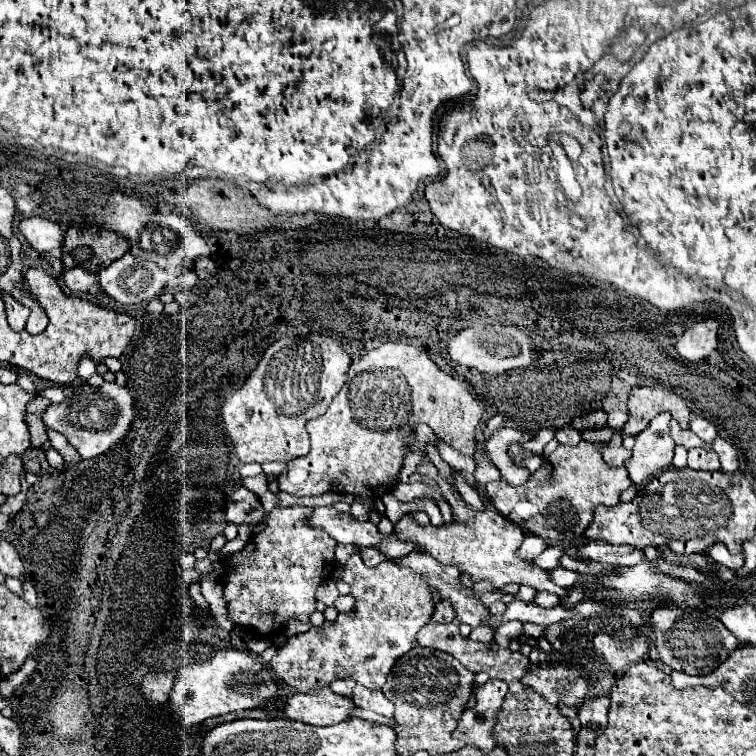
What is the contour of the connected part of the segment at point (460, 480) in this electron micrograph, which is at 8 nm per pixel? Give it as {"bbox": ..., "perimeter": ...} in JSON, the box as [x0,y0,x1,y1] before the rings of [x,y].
{"bbox":[452,469,484,509],"perimeter":[[[452,469],[452,477],[454,477],[454,485],[456,485],[458,493],[464,497],[464,501],[466,501],[470,507],[474,507],[474,509],[484,509],[484,503],[482,503],[480,495],[478,495],[476,485],[470,485],[470,483],[468,483],[458,471],[454,471],[454,469]]]}

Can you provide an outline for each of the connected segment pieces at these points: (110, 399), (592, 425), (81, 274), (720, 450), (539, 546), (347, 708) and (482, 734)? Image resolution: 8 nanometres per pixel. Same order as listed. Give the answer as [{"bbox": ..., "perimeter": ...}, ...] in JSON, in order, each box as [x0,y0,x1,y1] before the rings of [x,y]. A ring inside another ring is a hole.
[{"bbox":[42,383,132,459],"perimeter":[[[82,383],[62,403],[48,405],[42,421],[46,427],[62,433],[82,459],[90,459],[116,447],[116,443],[128,433],[132,417],[132,397],[126,387],[120,387],[116,383],[102,383],[100,387],[90,387]]]},{"bbox":[572,411,606,431],"perimeter":[[[596,411],[596,413],[590,413],[590,415],[578,417],[578,419],[574,419],[572,427],[578,429],[578,431],[602,429],[602,427],[606,427],[606,413],[604,413],[604,411]]]},{"bbox":[64,267,96,293],"perimeter":[[[74,267],[74,269],[68,269],[64,273],[64,283],[74,291],[74,293],[86,293],[92,285],[96,285],[94,281],[94,275],[84,271],[82,267]]]},{"bbox":[712,437,738,473],"perimeter":[[[716,437],[714,443],[712,443],[712,449],[718,453],[720,457],[720,463],[722,463],[722,471],[726,473],[734,473],[738,469],[738,457],[736,457],[736,451],[734,447],[722,439],[722,437]]]},{"bbox":[520,535,548,559],"perimeter":[[[528,535],[528,537],[524,539],[524,547],[520,549],[520,555],[524,555],[524,559],[536,557],[536,555],[540,555],[546,547],[548,547],[548,543],[546,543],[544,539],[534,537],[534,535]]]},{"bbox":[284,687,354,725],"perimeter":[[[324,687],[318,695],[296,693],[288,697],[284,713],[288,719],[308,725],[336,725],[350,719],[354,707],[352,699],[336,695],[330,687]]]},{"bbox":[454,679,508,751],"perimeter":[[[488,679],[476,691],[476,705],[464,711],[454,737],[464,737],[466,743],[476,743],[482,751],[490,751],[498,745],[492,733],[496,725],[496,713],[502,709],[508,693],[508,683],[500,679]]]}]

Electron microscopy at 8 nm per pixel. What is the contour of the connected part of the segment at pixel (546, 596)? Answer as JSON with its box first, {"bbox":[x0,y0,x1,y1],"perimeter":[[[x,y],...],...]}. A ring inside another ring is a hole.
{"bbox":[532,591,560,607],"perimeter":[[[538,591],[538,593],[536,593],[536,597],[532,599],[532,603],[536,603],[538,607],[552,607],[552,605],[560,603],[560,597],[552,593],[548,593],[548,591]]]}

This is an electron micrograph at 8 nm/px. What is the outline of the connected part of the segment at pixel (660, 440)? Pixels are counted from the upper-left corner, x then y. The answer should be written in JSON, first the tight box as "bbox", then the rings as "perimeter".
{"bbox":[626,413,676,485],"perimeter":[[[660,413],[640,435],[636,435],[636,445],[626,467],[634,485],[646,485],[652,475],[672,465],[676,445],[670,437],[670,419],[670,415]]]}

